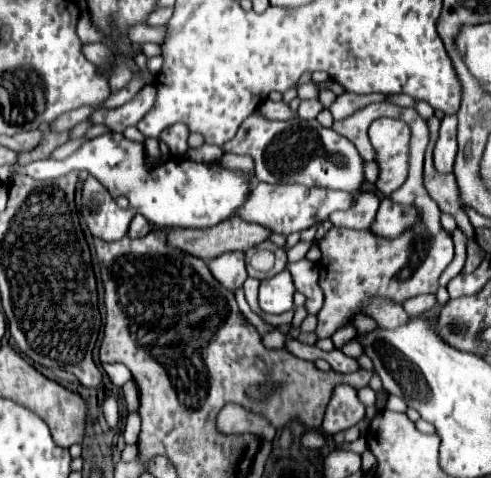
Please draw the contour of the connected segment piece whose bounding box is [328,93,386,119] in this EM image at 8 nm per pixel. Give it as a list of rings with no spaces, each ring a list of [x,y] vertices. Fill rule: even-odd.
[[[344,93],[340,95],[330,107],[328,111],[332,113],[334,119],[344,119],[348,115],[352,115],[356,109],[368,105],[368,103],[376,103],[376,101],[384,101],[386,95],[382,93],[372,93],[372,95],[356,95],[356,93]]]

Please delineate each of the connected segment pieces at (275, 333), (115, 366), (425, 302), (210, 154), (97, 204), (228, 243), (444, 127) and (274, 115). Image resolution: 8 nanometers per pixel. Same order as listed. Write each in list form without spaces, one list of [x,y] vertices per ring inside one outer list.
[[[272,328],[263,336],[262,341],[270,349],[281,349],[284,347],[285,336],[279,328]]]
[[[110,363],[110,365],[102,365],[102,367],[104,367],[104,371],[106,371],[108,377],[110,377],[110,381],[112,381],[116,387],[122,387],[126,381],[132,379],[132,373],[130,373],[128,367],[122,365],[122,363]]]
[[[418,295],[418,297],[402,301],[402,307],[404,307],[404,311],[408,315],[420,315],[420,313],[432,309],[434,305],[436,305],[436,297],[434,295]]]
[[[204,143],[198,149],[190,149],[188,151],[188,157],[190,159],[194,159],[194,161],[206,161],[206,163],[218,163],[222,159],[222,155],[224,155],[222,147],[208,145],[208,143]]]
[[[88,177],[84,181],[82,205],[84,219],[94,237],[108,243],[126,237],[134,211],[120,209],[110,191],[96,177]]]
[[[236,215],[232,219],[226,219],[224,223],[218,223],[216,227],[208,227],[208,229],[170,229],[168,231],[168,245],[178,247],[178,249],[192,253],[192,255],[206,261],[206,259],[214,259],[214,257],[228,253],[228,251],[246,251],[246,249],[266,241],[270,235],[272,235],[270,229],[256,225],[256,223],[248,223]]]
[[[444,115],[440,125],[440,137],[434,147],[434,167],[440,173],[452,173],[454,169],[454,159],[458,151],[456,127],[458,127],[456,115]]]
[[[266,99],[266,101],[258,107],[258,113],[260,113],[260,115],[266,115],[266,119],[290,119],[290,117],[294,117],[294,113],[288,109],[286,103],[282,103],[282,101],[274,103],[274,101],[270,101],[270,99]]]

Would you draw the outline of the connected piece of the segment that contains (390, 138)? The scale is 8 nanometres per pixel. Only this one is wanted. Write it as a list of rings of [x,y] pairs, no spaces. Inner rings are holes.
[[[376,119],[370,125],[370,143],[380,169],[376,187],[384,195],[392,195],[408,177],[410,127],[398,119]]]

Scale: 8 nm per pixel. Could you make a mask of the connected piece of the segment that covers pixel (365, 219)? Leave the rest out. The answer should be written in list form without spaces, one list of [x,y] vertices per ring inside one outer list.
[[[362,191],[356,197],[356,203],[348,211],[334,211],[330,215],[330,223],[334,227],[344,227],[344,229],[356,229],[356,231],[366,231],[372,227],[376,211],[378,211],[380,199],[374,193]]]

